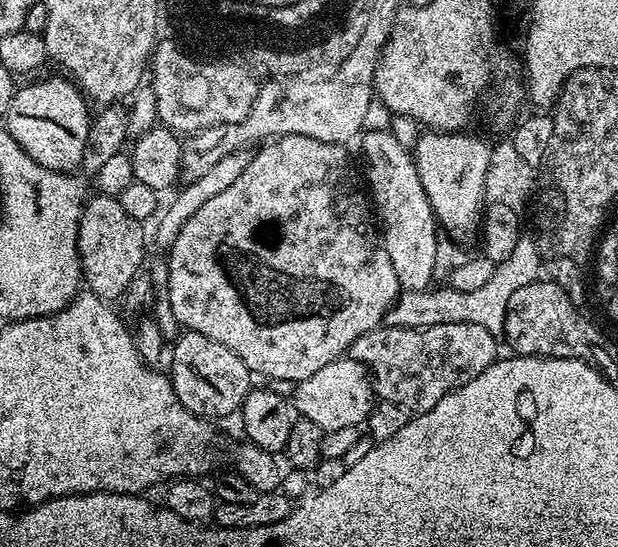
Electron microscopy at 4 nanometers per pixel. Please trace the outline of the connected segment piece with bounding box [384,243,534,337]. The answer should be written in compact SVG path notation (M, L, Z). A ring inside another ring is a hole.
M528 243L524 246L521 255L513 261L508 263L499 261L493 277L483 283L478 290L472 290L470 293L449 286L443 288L432 286L423 292L401 291L396 297L396 303L385 314L384 324L390 327L422 328L438 326L440 323L477 323L478 326L484 326L492 336L499 337L504 330L506 310L510 306L511 296L517 290L522 290L522 286L530 286L530 282L534 280L533 260L534 250Z

